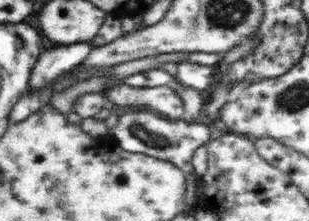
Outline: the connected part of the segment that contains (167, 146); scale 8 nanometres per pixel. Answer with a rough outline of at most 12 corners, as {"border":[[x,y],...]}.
{"border":[[126,108],[110,133],[124,150],[185,174],[209,139],[206,120]]}

